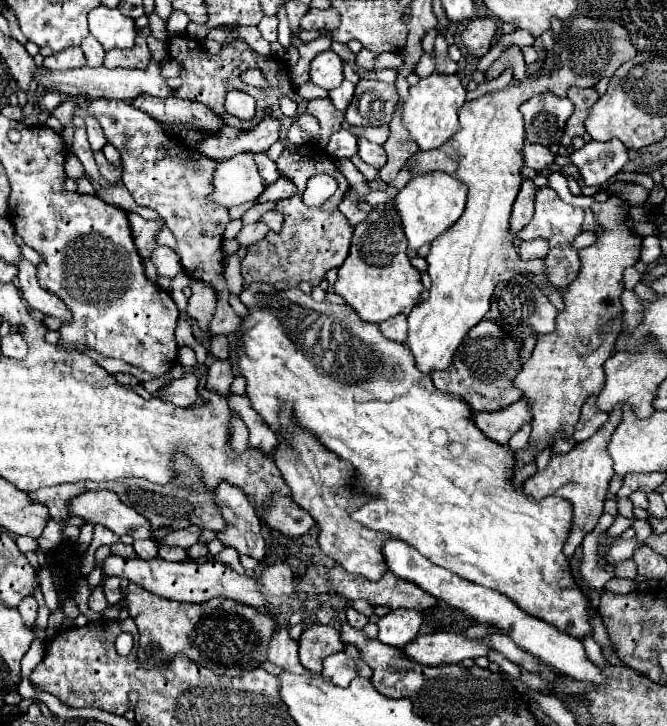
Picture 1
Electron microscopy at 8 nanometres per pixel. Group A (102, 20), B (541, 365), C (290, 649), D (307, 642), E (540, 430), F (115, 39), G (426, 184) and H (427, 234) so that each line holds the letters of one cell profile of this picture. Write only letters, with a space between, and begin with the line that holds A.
A F
B E
C
D
G H

